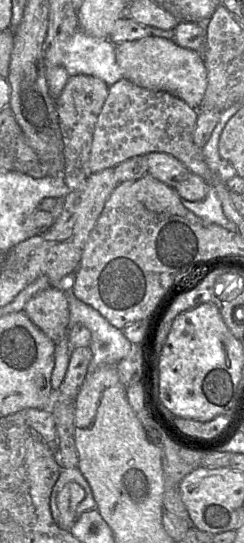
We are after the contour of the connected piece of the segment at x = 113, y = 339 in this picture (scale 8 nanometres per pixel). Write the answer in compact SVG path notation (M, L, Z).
M62 286L69 307L69 330L77 323L84 325L91 333L90 349L92 359L88 373L101 365L116 365L130 352L133 344L123 331L112 326L96 309L79 300L67 286Z

